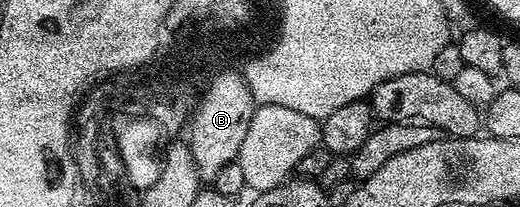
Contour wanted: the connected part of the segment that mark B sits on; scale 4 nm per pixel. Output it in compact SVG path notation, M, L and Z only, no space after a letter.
M229 69L214 75L209 80L208 87L202 90L190 118L192 131L186 134L196 170L204 180L215 180L226 164L239 159L242 139L246 137L246 128L250 128L250 120L258 105L242 74Z

